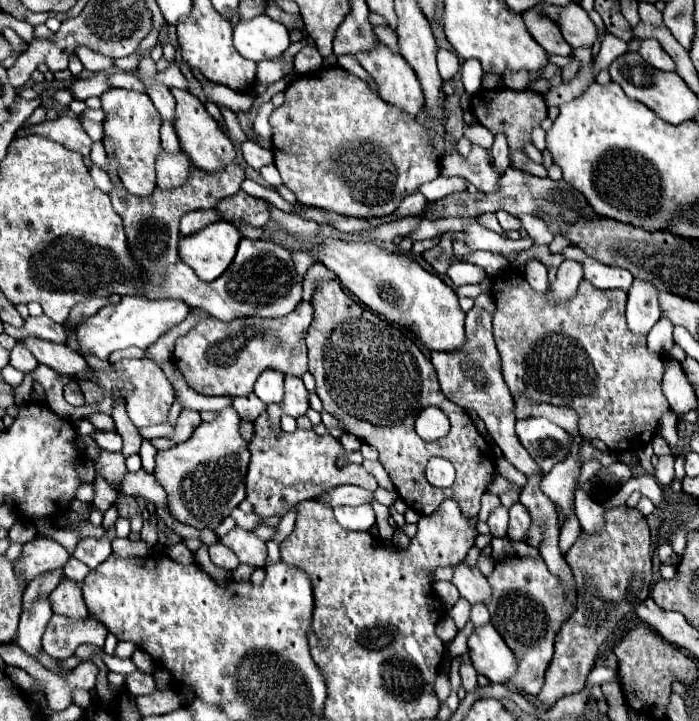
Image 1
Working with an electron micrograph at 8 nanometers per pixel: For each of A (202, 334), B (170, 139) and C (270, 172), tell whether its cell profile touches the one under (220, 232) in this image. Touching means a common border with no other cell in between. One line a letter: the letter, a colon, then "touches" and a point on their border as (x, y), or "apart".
A: apart
B: apart
C: apart

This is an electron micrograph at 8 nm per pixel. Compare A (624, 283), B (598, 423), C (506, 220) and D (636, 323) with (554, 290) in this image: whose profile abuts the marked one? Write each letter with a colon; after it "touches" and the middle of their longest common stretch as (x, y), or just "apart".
A: touches (579, 263)
B: touches (566, 299)
C: apart
D: apart

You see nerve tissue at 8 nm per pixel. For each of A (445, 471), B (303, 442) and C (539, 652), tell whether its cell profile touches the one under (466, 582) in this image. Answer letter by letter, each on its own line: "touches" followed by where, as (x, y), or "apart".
A: apart
B: apart
C: touches (490, 588)

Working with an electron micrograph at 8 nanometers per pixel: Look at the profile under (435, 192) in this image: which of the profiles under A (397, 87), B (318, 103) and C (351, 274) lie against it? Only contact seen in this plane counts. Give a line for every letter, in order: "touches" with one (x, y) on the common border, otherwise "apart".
A: apart
B: touches (427, 182)
C: apart

